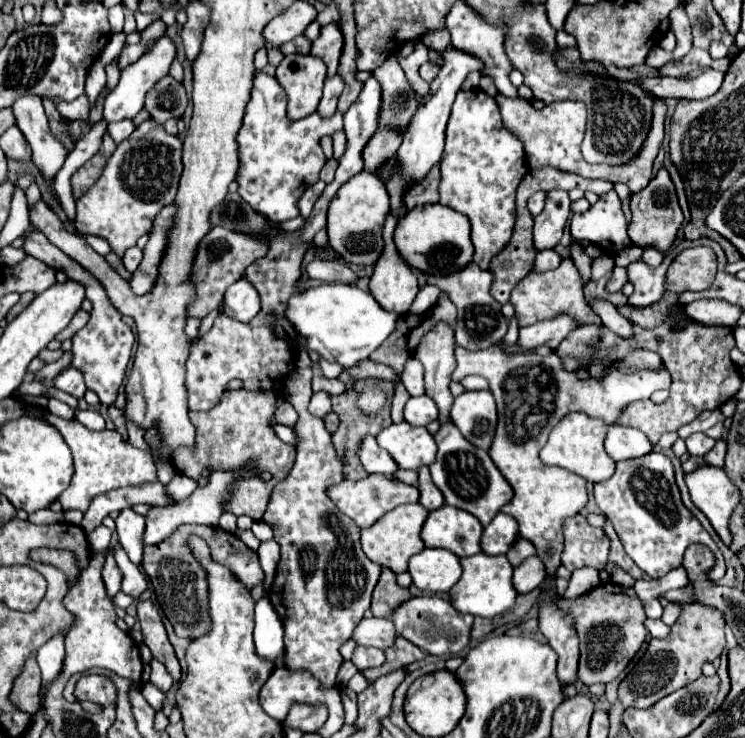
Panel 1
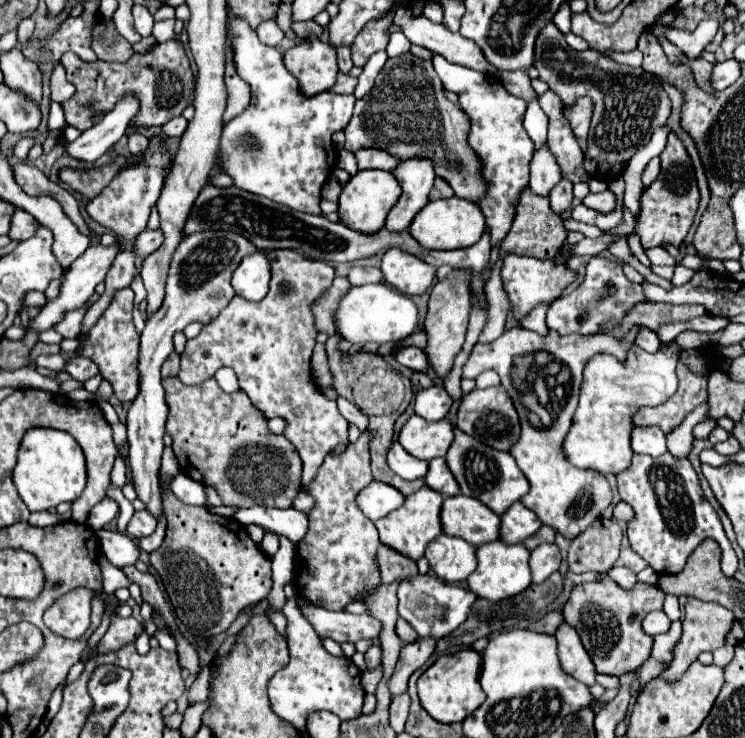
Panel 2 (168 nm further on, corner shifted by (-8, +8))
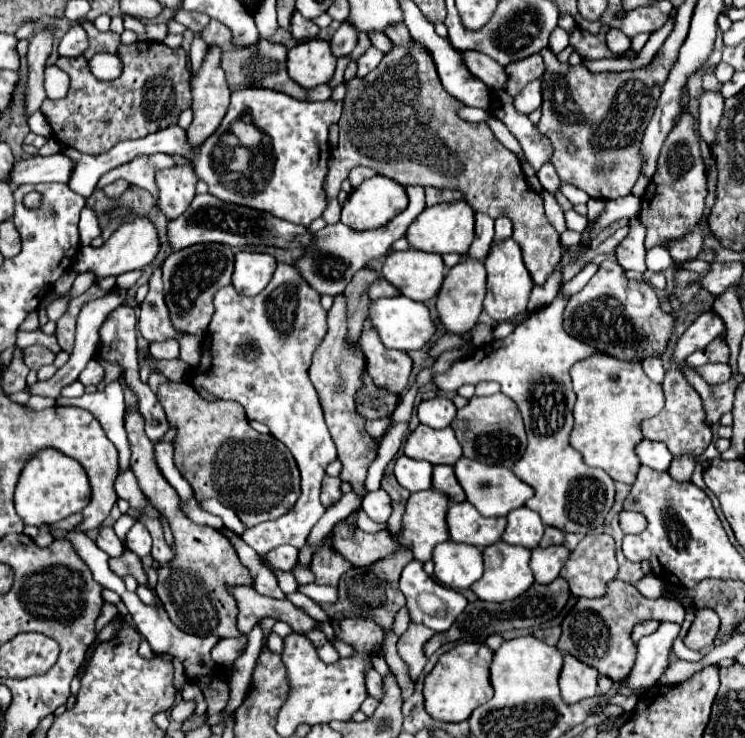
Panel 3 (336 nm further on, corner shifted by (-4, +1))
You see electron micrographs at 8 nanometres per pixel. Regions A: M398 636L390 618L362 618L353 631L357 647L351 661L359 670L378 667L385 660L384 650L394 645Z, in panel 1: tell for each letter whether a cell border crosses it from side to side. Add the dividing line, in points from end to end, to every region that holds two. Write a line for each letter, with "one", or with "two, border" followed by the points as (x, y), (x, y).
A: two, border (357, 645), (375, 645), (383, 650)

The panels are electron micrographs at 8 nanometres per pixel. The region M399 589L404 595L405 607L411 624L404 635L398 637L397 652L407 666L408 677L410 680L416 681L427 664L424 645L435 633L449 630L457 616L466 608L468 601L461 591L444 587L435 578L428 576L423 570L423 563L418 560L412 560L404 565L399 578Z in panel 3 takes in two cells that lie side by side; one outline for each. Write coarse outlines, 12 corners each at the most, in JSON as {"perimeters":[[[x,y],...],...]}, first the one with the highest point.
{"perimeters":[[[418,560],[404,565],[399,589],[410,623],[449,630],[468,603]],[[411,623],[397,652],[416,681],[427,664],[424,645],[431,628]]]}

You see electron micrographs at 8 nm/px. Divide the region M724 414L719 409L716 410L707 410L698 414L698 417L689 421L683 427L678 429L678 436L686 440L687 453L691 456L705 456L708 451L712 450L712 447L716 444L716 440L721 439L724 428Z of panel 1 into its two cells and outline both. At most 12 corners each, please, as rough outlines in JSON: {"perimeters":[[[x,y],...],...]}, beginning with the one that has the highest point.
{"perimeters":[[[707,410],[678,429],[686,440],[694,433],[721,439],[724,414]],[[704,433],[686,438],[687,453],[705,456],[716,440]]]}

